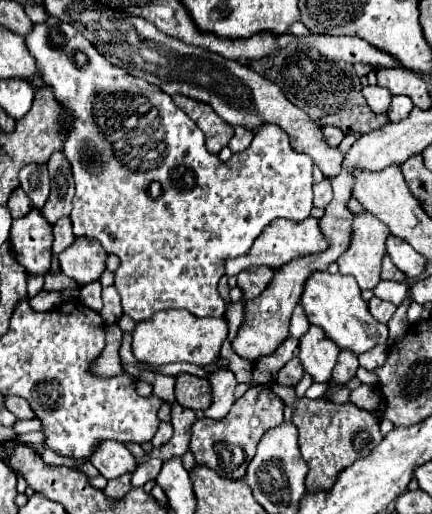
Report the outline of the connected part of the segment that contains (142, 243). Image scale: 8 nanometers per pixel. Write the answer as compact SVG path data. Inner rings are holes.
M48 17L46 23L42 25L34 25L34 29L26 35L26 47L30 51L30 55L36 59L38 69L42 73L42 79L48 87L52 87L58 103L64 107L66 115L68 115L68 135L64 139L64 155L72 165L72 177L74 177L74 185L76 185L76 195L74 195L74 207L72 207L72 229L76 237L88 237L88 239L98 239L102 243L102 247L108 253L114 253L120 257L120 267L116 271L116 283L114 287L118 289L120 297L122 297L122 309L126 315L130 315L134 321L146 321L150 319L154 313L164 311L164 309L186 309L196 317L222 317L226 303L224 299L218 295L218 281L220 277L226 273L224 271L224 261L226 259L234 259L240 255L246 255L252 247L252 243L258 239L258 235L262 233L262 229L278 219L294 219L294 221L302 221L310 215L312 211L312 159L304 153L298 153L292 149L288 135L276 127L276 125L262 125L256 133L254 133L254 141L252 145L238 153L232 155L230 161L222 163L218 159L218 155L212 155L206 151L204 147L204 139L202 139L202 131L200 127L184 113L180 111L170 95L164 95L164 91L160 91L160 87L152 87L148 81L144 79L134 79L132 75L128 75L128 71L124 71L122 67L116 67L112 63L108 63L94 47L92 43L88 43L84 39L84 35L80 35L80 31L76 27L72 27L70 23L62 23L60 19ZM158 181L162 185L162 193L160 197L150 197L148 187L150 183Z

